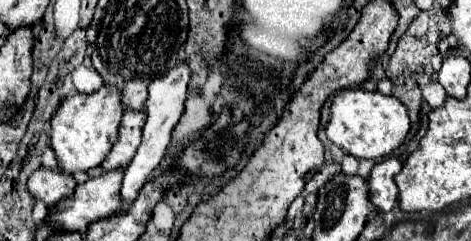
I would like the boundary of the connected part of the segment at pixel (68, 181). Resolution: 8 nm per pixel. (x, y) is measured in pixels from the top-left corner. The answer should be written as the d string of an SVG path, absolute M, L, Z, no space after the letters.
M40 166L30 178L28 178L28 190L34 198L44 200L50 208L64 196L70 196L76 188L74 176L64 176L60 168L44 168Z

